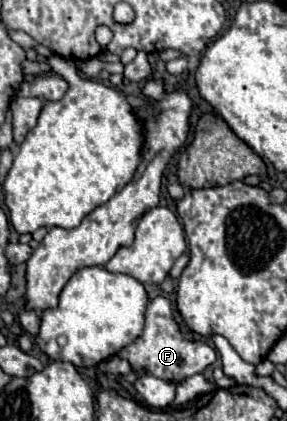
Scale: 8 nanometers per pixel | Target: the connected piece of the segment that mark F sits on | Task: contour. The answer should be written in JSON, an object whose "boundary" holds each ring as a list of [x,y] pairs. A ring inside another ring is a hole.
{"boundary":[[[157,296],[155,300],[149,302],[147,308],[147,316],[145,316],[145,328],[143,334],[129,346],[125,346],[119,352],[121,358],[125,358],[131,364],[131,370],[135,374],[151,374],[157,376],[161,380],[169,380],[173,384],[187,380],[193,374],[203,374],[215,360],[217,354],[215,350],[201,340],[185,340],[179,324],[173,318],[173,310],[171,310],[171,302],[165,296]]]}

